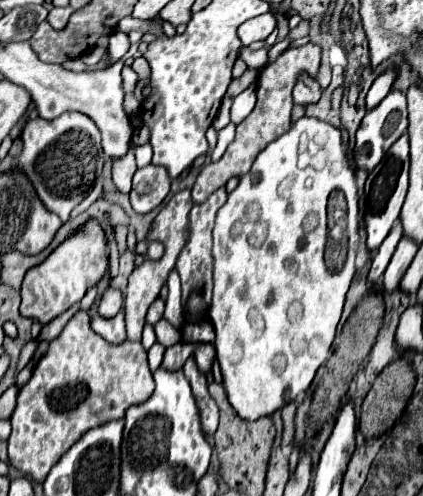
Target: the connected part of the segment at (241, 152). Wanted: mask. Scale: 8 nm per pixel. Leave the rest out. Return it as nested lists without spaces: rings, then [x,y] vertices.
[[[310,41],[310,43],[300,45],[300,47],[288,47],[276,61],[268,63],[260,71],[258,81],[256,81],[256,107],[236,127],[236,139],[228,145],[222,159],[202,167],[198,179],[192,187],[194,203],[204,203],[214,191],[224,187],[230,177],[240,177],[240,175],[248,173],[252,163],[254,163],[254,157],[260,151],[264,151],[268,143],[272,143],[274,139],[278,139],[282,133],[286,133],[290,129],[290,113],[292,113],[292,105],[294,105],[292,103],[292,89],[294,89],[298,77],[304,73],[308,77],[316,79],[318,67],[320,67],[320,45]]]

